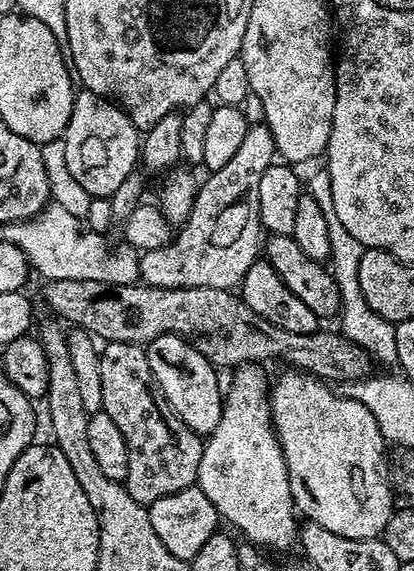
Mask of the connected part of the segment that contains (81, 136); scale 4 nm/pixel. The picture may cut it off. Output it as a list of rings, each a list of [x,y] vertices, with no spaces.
[[[80,89],[75,96],[73,112],[69,116],[69,124],[63,132],[65,142],[66,163],[70,175],[81,184],[92,198],[110,198],[111,194],[124,183],[125,178],[137,170],[141,162],[141,132],[129,120],[129,116],[110,98],[102,98],[93,92]]]

